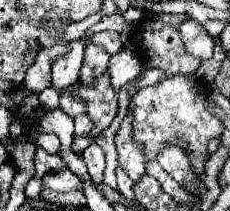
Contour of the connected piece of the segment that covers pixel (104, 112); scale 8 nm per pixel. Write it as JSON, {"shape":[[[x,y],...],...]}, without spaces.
{"shape":[[[104,72],[96,80],[96,86],[92,86],[92,88],[78,82],[74,98],[86,106],[86,114],[92,118],[92,124],[94,124],[94,128],[88,136],[74,136],[72,152],[82,156],[82,150],[94,138],[98,138],[98,134],[102,134],[102,130],[106,130],[110,126],[110,122],[114,120],[114,116],[118,112],[118,92],[112,90],[112,86],[108,86],[108,72]]]}

